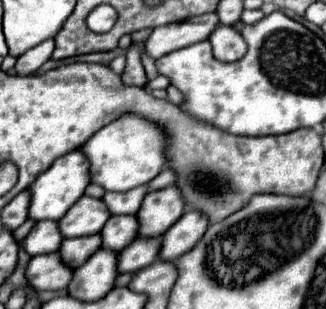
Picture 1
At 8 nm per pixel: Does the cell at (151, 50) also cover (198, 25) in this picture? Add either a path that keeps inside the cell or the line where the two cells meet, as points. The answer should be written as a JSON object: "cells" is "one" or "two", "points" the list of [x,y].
{"cells":"one","points":[[175,35]]}

